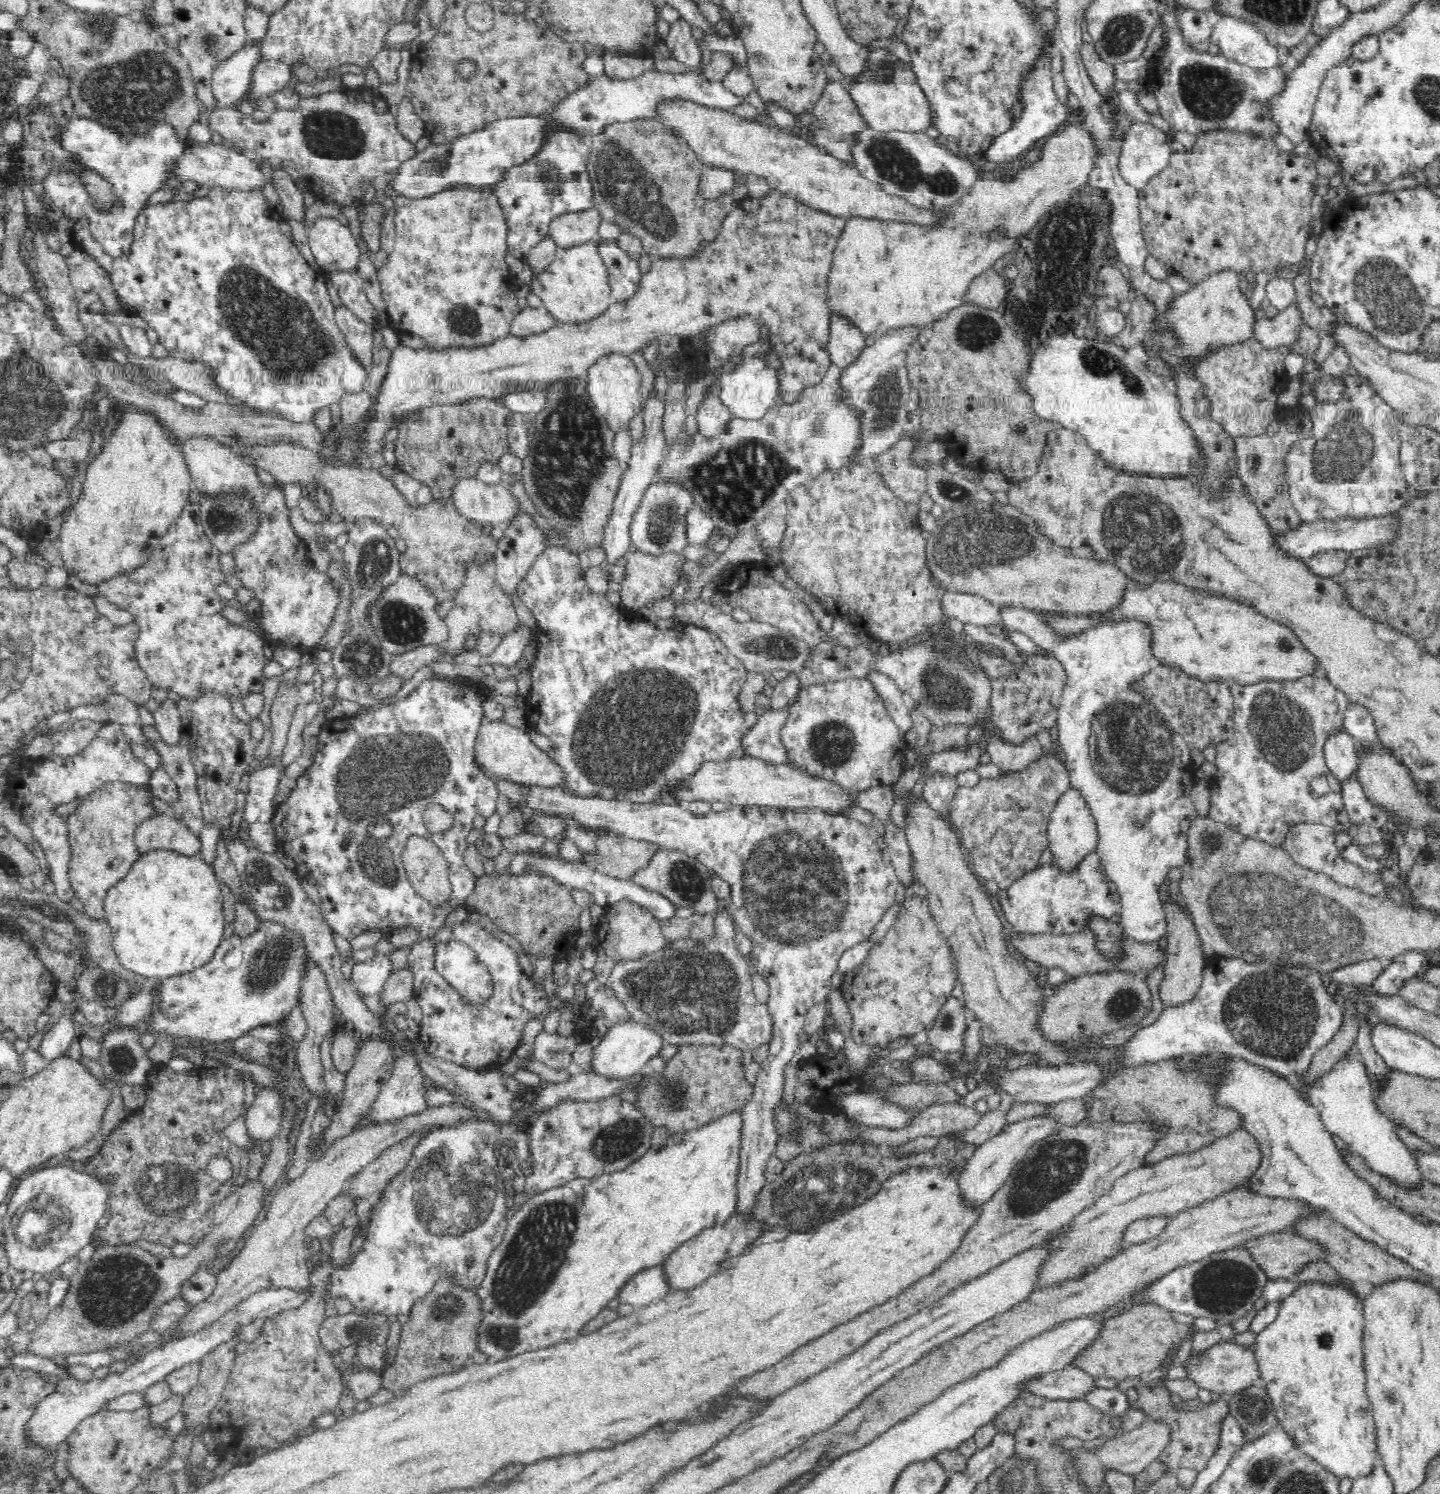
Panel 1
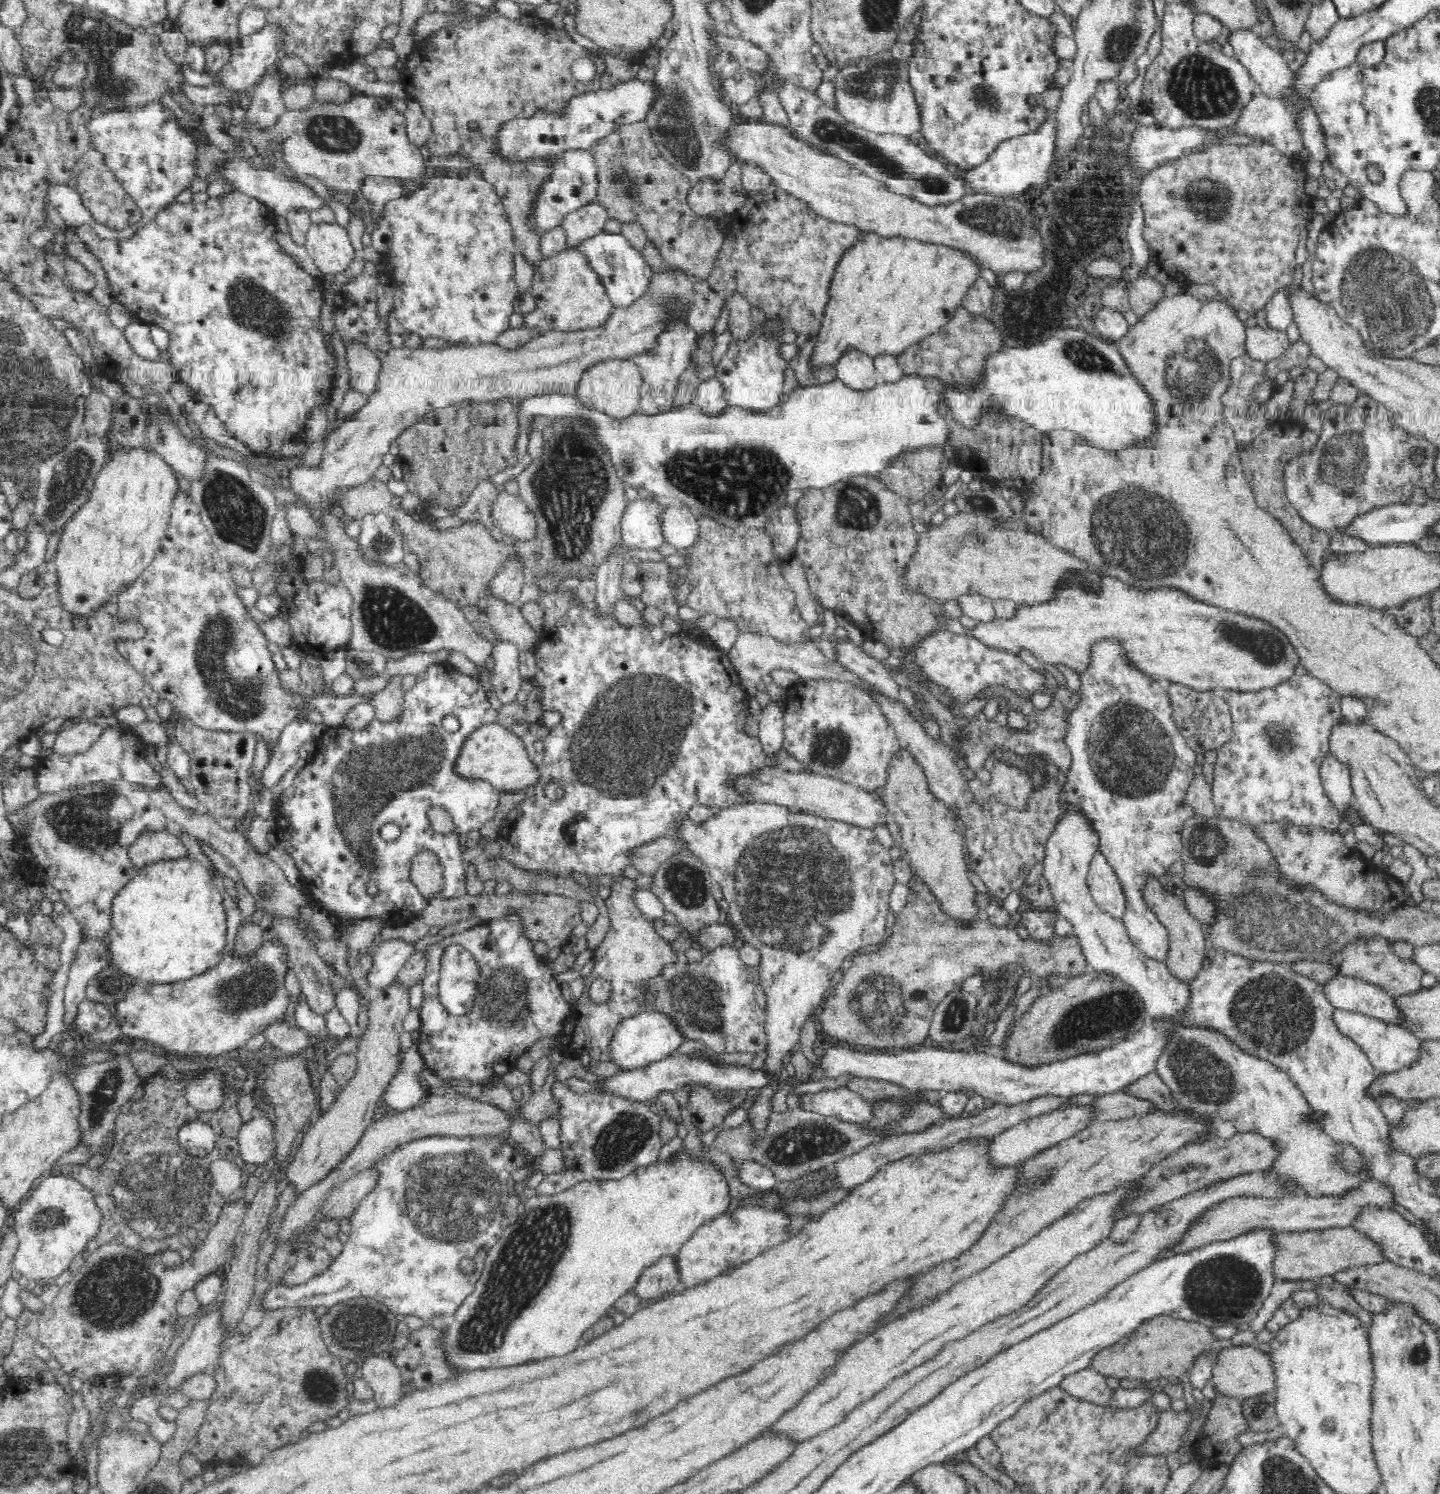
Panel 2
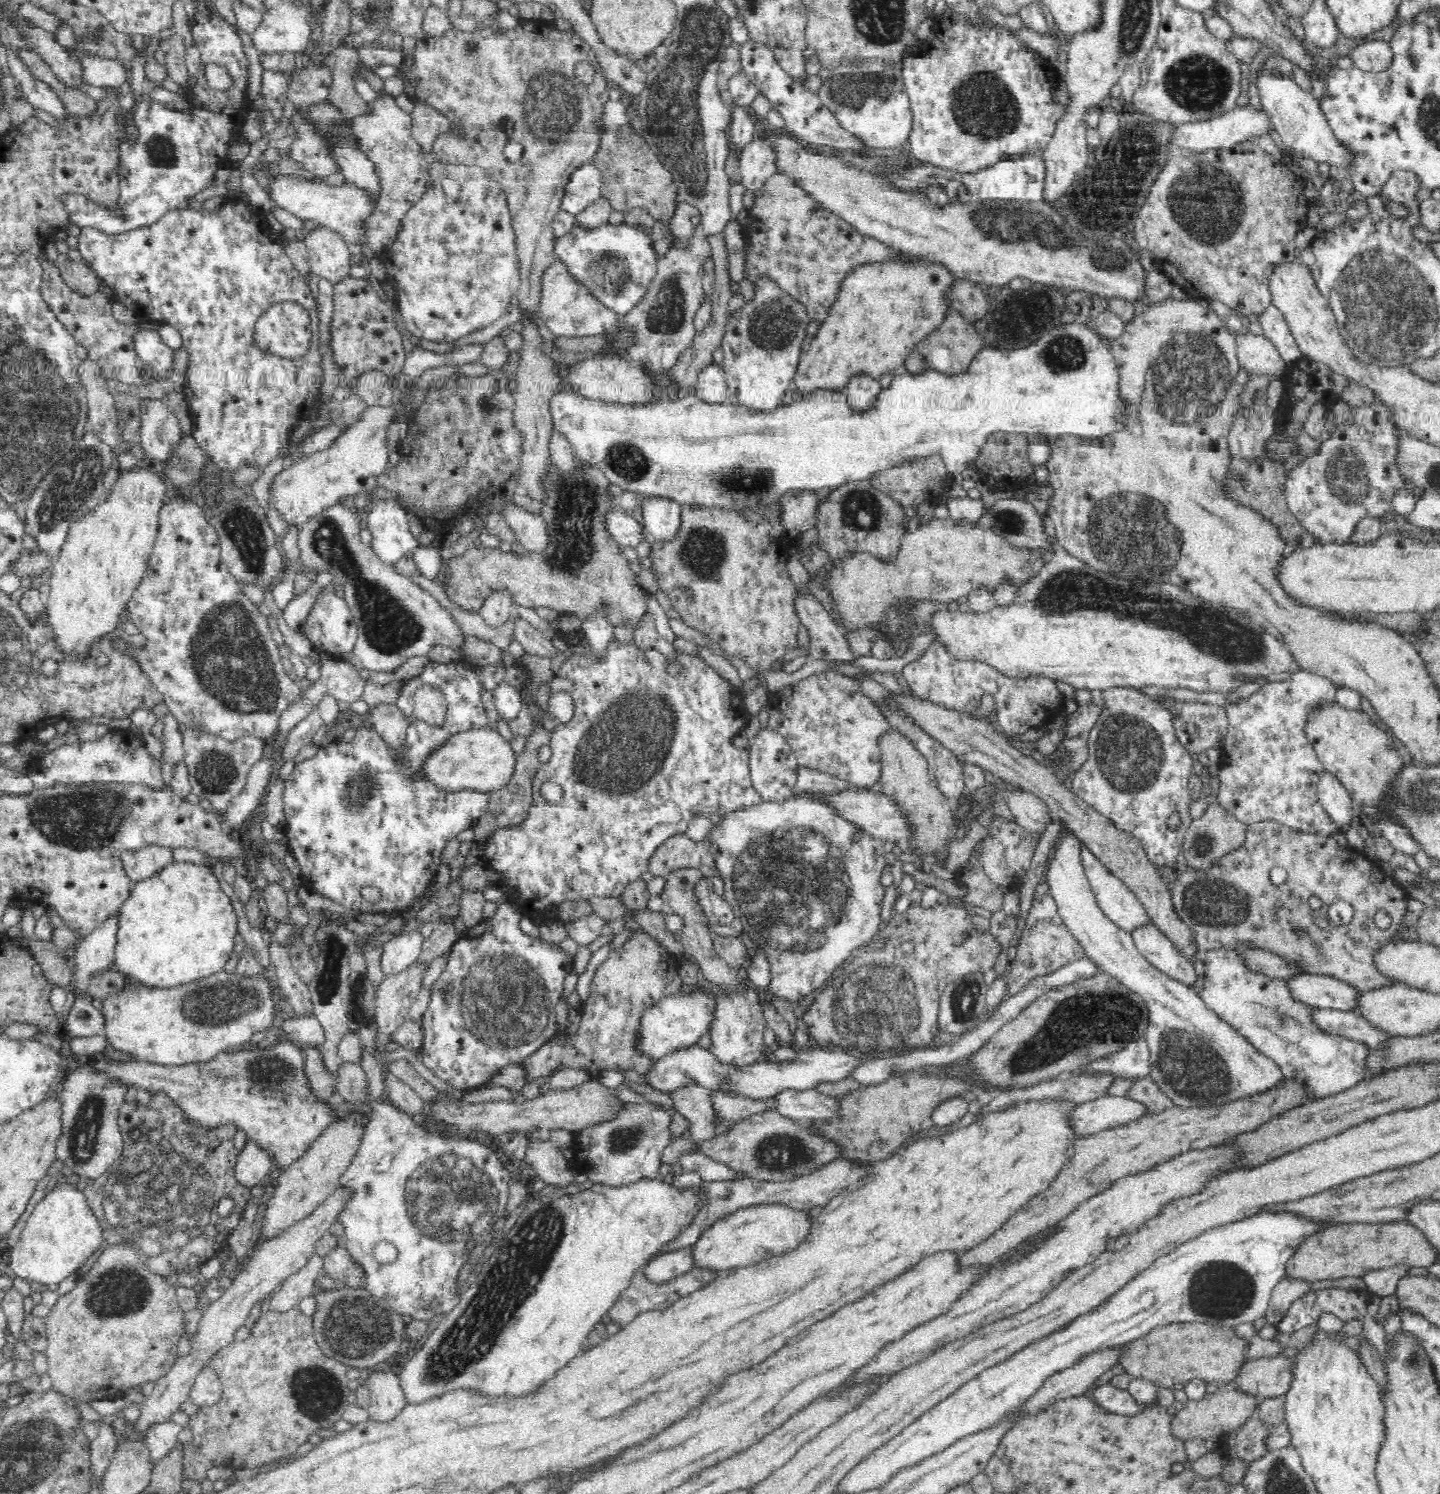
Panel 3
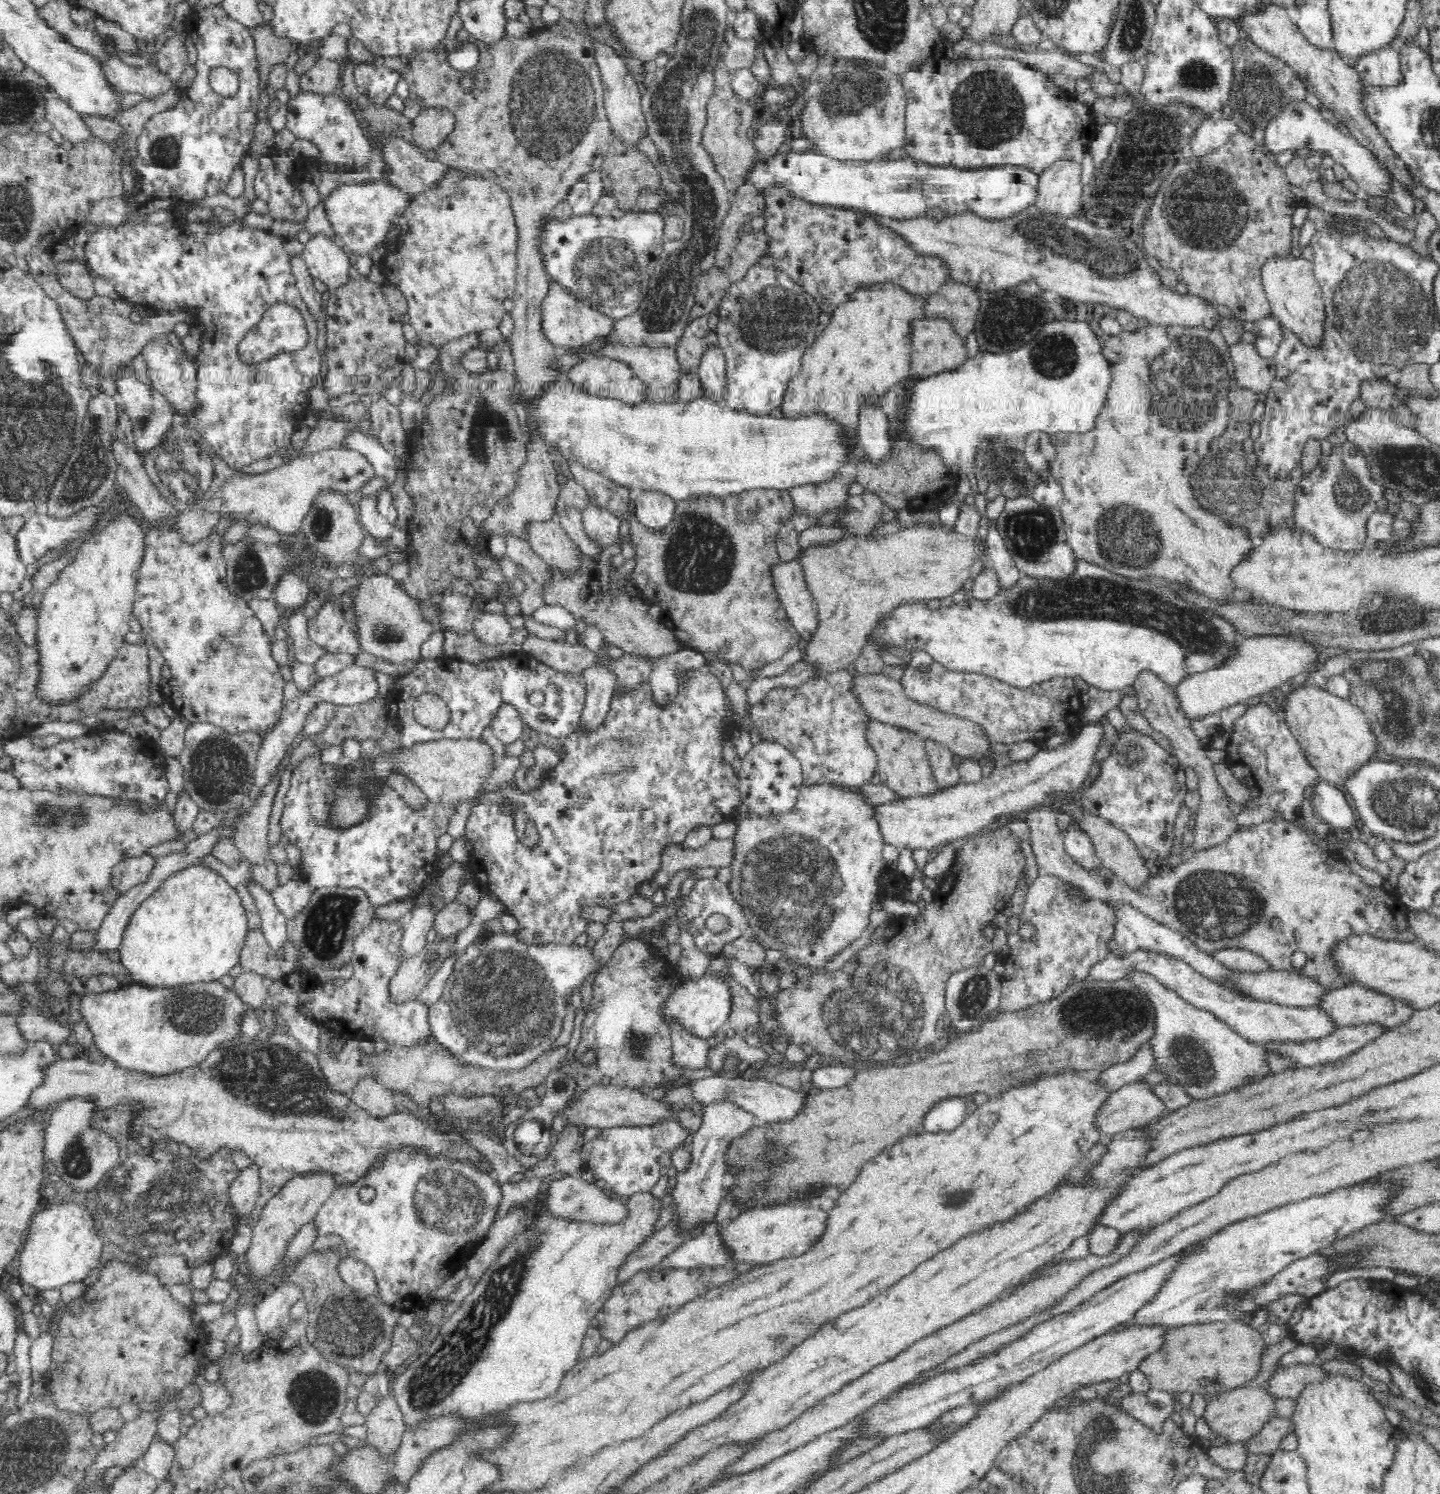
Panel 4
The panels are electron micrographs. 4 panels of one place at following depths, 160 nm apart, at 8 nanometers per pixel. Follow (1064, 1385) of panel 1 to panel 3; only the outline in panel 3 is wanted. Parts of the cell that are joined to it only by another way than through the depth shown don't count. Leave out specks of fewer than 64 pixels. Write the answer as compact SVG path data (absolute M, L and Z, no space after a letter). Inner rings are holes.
M1109 1383L1102 1384L1102 1386L1092 1384L1089 1393L1100 1407L1113 1414L1134 1416L1143 1408L1134 1403L1128 1390L1118 1390Z

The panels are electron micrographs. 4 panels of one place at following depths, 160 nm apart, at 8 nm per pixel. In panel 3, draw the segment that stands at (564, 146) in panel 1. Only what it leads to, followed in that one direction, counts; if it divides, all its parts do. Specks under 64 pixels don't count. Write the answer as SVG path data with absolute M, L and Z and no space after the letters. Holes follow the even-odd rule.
M591 161L579 164L568 177L559 211L573 216L601 196L602 175Z

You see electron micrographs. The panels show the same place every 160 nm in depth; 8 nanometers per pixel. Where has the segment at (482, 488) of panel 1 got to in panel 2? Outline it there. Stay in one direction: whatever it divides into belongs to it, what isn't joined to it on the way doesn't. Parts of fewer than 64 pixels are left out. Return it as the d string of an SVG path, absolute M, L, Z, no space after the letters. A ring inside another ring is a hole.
M506 491L497 493L496 498L488 506L489 520L493 526L500 528L502 534L522 541L534 536L536 517L519 495L510 496Z

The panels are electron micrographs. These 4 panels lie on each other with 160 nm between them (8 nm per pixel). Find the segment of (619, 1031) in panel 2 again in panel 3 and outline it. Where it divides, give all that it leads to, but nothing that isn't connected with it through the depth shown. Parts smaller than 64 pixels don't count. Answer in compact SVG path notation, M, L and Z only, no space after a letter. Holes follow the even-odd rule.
M680 991L675 996L666 997L642 1011L635 1029L634 1050L650 1061L658 1061L672 1052L689 1048L707 1032L713 1019L712 1011L713 997L708 993Z

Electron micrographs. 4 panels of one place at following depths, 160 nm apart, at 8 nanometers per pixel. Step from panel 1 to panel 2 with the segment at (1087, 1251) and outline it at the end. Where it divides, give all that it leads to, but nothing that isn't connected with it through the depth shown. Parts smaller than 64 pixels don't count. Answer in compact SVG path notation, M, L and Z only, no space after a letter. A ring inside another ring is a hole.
M1236 1132L1230 1138L1214 1136L1202 1144L1184 1144L1182 1148L1160 1159L1150 1170L1136 1179L1133 1189L1122 1198L1122 1202L1116 1207L1111 1216L1114 1222L1125 1219L1128 1216L1143 1216L1152 1212L1154 1208L1164 1207L1174 1200L1193 1195L1202 1188L1208 1188L1212 1184L1222 1183L1237 1176L1244 1176L1254 1172L1262 1172L1267 1169L1277 1150L1273 1142L1254 1132Z

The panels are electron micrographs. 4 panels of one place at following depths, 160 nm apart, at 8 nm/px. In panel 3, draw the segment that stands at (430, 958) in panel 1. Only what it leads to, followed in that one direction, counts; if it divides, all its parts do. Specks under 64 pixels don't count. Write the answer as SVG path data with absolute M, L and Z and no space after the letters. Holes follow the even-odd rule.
M506 900L499 905L496 914L492 918L479 923L474 927L468 927L460 934L458 940L452 946L450 952L450 958L446 962L446 966L442 968L440 976L436 978L436 982L429 988L430 1000L423 1014L421 1025L423 1030L422 1048L420 1050L420 1057L424 1066L440 1080L444 1080L446 1084L450 1084L456 1090L462 1090L463 1092L471 1089L478 1089L482 1086L487 1086L490 1078L497 1075L503 1068L510 1067L511 1065L519 1065L522 1060L526 1059L532 1052L536 1052L542 1044L544 1044L550 1037L553 1037L558 1032L558 1020L555 1018L555 1005L558 1004L561 995L563 994L563 986L566 976L572 972L572 966L574 964L574 958L564 955L558 947L548 945L542 939L532 938L528 936L526 932L522 932L520 928L520 922L524 918L524 910L520 905ZM446 984L453 984L455 986L455 998L450 1002L444 1002L442 998L442 990Z

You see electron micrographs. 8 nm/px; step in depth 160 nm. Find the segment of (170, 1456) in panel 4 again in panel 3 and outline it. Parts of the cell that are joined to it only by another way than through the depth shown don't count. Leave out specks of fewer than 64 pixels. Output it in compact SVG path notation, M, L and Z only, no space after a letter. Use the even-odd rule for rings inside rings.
M171 1420L152 1424L152 1426L148 1428L144 1434L144 1440L148 1443L154 1464L162 1457L170 1454L170 1449L178 1443L178 1434L182 1430L183 1427Z

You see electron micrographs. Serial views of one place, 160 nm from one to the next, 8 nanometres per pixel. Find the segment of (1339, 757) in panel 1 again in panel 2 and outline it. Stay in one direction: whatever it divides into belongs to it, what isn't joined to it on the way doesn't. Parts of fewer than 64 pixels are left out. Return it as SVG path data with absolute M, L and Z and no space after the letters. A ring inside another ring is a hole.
M1329 751L1322 759L1320 776L1330 801L1334 801L1340 814L1344 814L1349 808L1349 802L1354 800L1350 767Z

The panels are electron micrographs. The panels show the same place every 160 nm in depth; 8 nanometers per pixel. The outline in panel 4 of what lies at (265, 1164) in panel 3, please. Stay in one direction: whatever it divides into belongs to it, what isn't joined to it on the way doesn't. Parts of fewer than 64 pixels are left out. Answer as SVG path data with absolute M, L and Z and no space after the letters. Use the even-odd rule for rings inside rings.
M256 1162L248 1168L240 1169L234 1178L229 1193L239 1218L250 1215L256 1207L256 1200L259 1198L261 1187L260 1167Z

